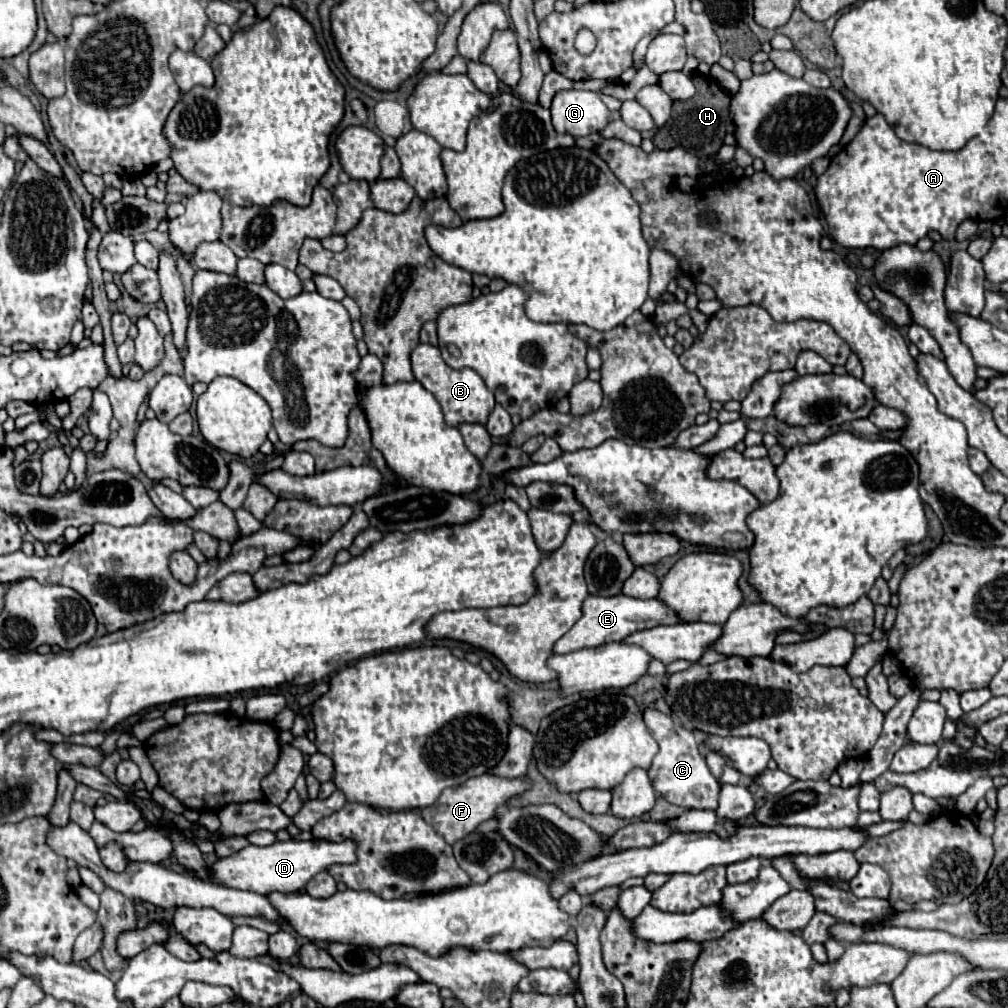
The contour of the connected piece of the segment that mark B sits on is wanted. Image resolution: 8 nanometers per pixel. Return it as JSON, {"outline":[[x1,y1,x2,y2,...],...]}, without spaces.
{"outline":[[419,344,413,352,411,352,411,364,413,364,413,374,415,380,427,390,431,392,445,416,445,422,449,426,459,426,463,422,477,422,477,424,485,424,487,416,489,416,489,390,485,386,485,382,481,380,481,376,469,368,465,370,453,370,445,364,445,360,441,358,441,352,437,346,431,344]]}

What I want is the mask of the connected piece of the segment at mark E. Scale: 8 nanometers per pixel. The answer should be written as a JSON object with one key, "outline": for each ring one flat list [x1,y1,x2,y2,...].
{"outline":[[625,594,613,596,613,598,597,598,597,596,589,596,583,602,583,616,581,620,565,634,565,638,561,638,555,646,555,654,567,654,567,652,575,652,581,648,595,648,607,642,617,642,617,640,625,640,627,636,631,636,633,632,639,630,649,630,655,626,663,626,663,624,679,624,683,622,679,618,677,612,673,612,667,604,663,604,659,598,653,600,639,600,639,598,631,598]]}

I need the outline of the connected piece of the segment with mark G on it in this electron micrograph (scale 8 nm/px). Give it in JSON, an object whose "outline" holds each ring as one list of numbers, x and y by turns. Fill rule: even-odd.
{"outline":[[563,90,553,98,551,120,557,132,579,138,601,132,609,122,609,110,597,92]]}

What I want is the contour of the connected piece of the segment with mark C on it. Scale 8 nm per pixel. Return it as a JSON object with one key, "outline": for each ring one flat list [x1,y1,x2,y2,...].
{"outline":[[645,710,643,718,645,718,645,724,647,724,651,736,659,744,659,752,653,758,653,764,649,768,653,788,671,804,677,804,677,806,683,806,683,808,715,810,721,784,709,772,705,758,701,756,701,752,697,748,693,732,677,726,667,714,663,714,659,710]]}

